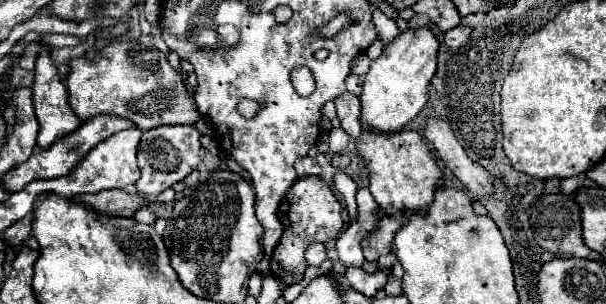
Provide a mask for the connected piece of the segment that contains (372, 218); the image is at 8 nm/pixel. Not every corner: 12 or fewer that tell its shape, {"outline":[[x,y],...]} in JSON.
{"outline":[[367,187],[357,191],[359,217],[337,239],[345,267],[361,267],[361,241],[375,231],[379,205]]}

